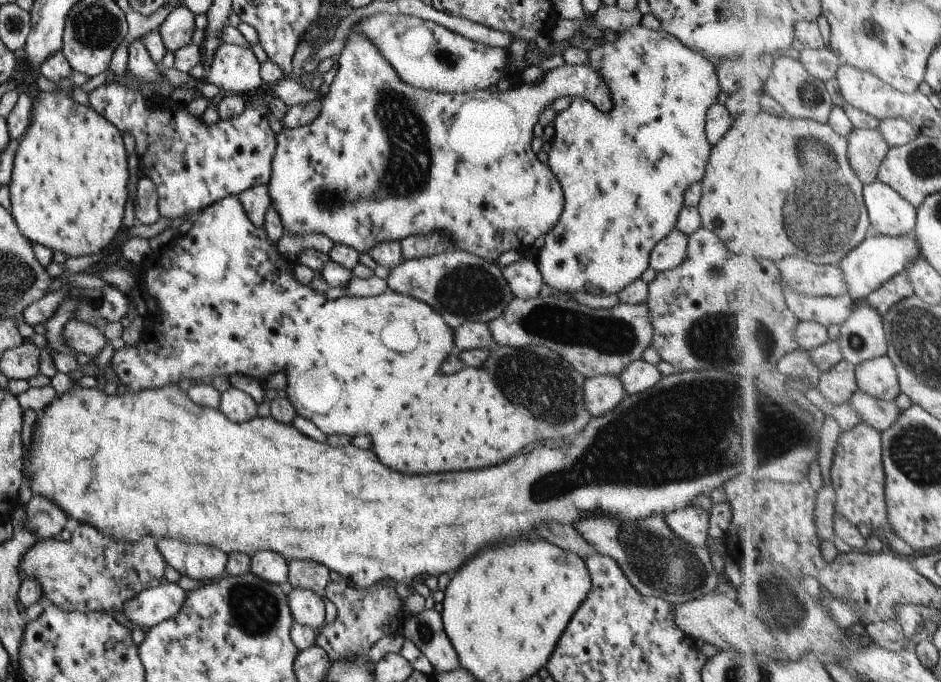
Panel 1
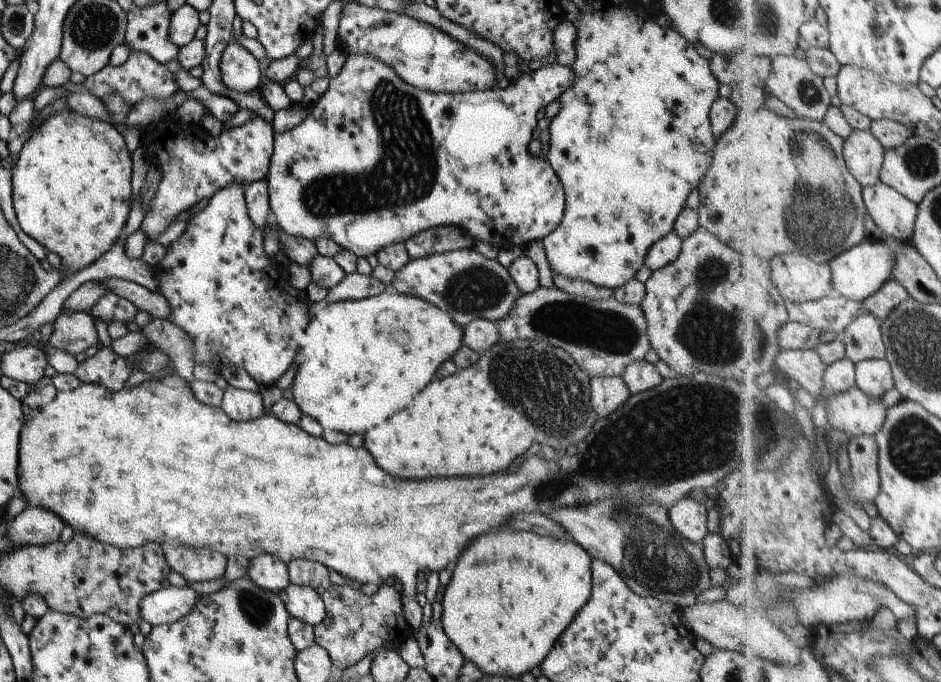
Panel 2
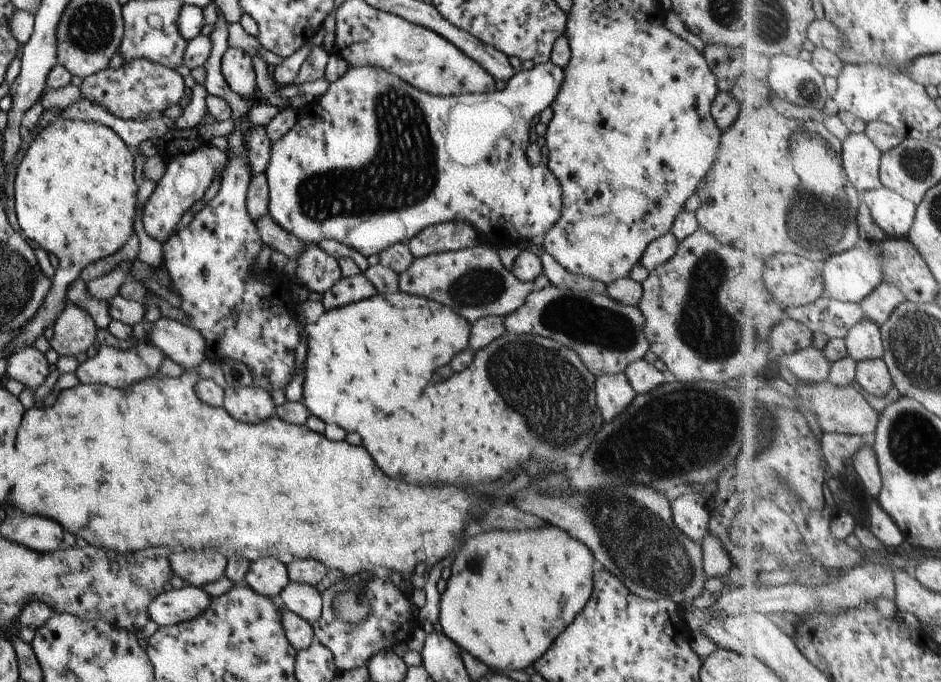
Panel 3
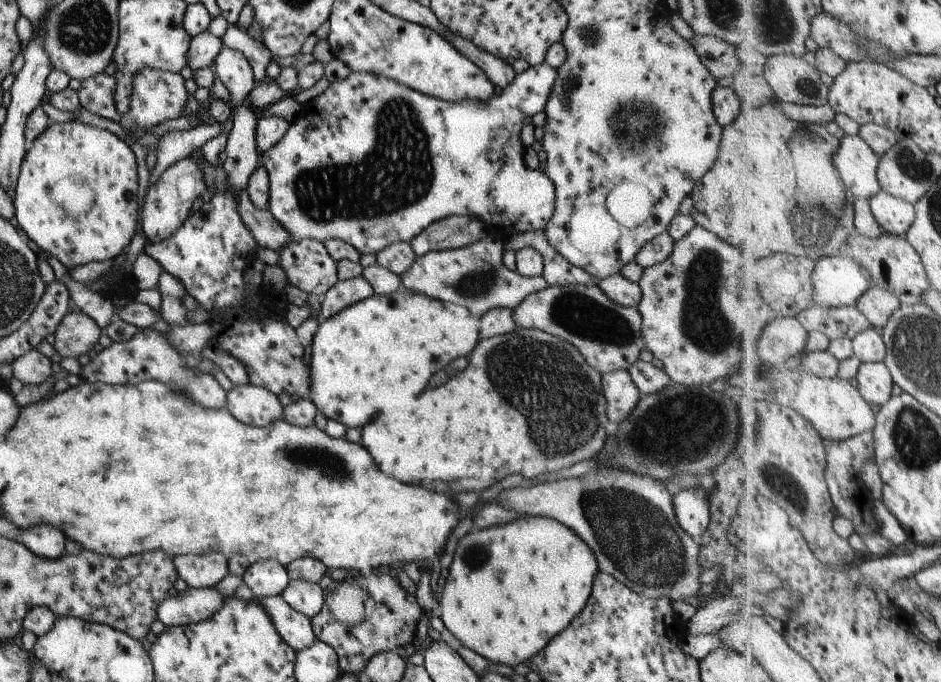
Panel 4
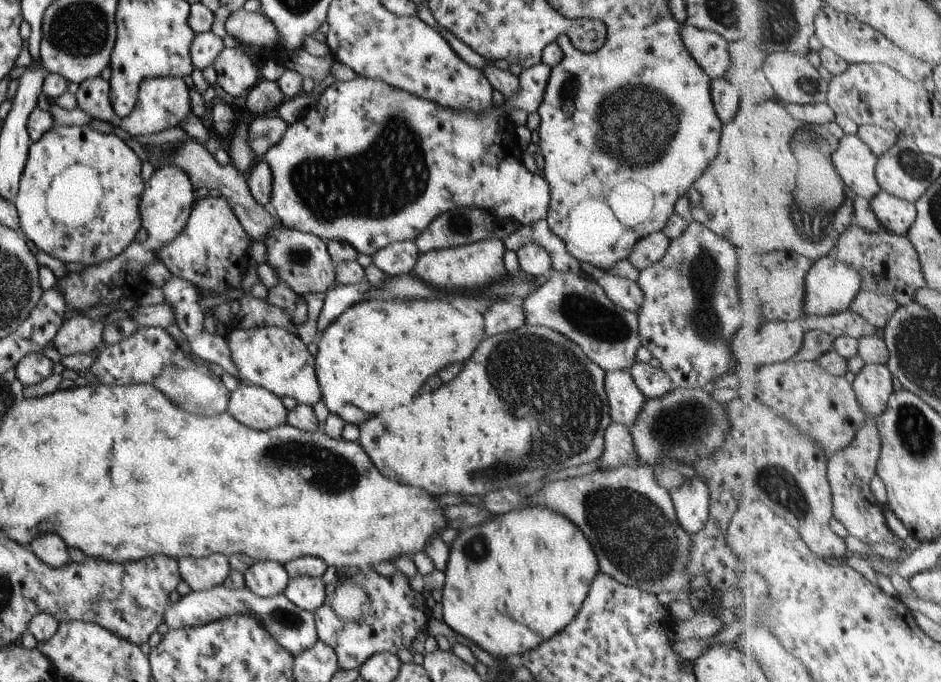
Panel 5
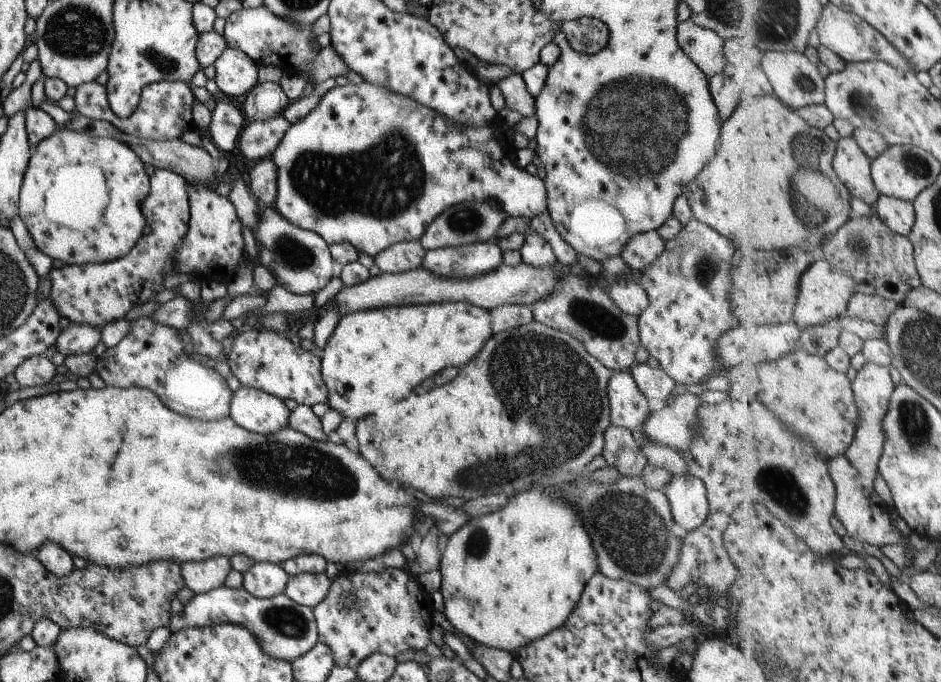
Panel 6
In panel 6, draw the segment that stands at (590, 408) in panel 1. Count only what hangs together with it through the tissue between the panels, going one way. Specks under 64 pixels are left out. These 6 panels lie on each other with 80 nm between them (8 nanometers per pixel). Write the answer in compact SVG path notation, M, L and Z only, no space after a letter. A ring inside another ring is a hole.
M629 370L612 371L606 384L606 395L611 425L630 431L641 428L650 411Z

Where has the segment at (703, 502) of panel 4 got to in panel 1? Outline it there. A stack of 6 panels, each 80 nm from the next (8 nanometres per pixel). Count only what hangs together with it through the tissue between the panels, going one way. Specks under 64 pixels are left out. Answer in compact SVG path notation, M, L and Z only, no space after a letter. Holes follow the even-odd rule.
M699 504L685 506L681 510L665 514L665 522L681 540L694 547L703 547L712 529L713 518L709 520L709 516L715 516L716 512L714 506L707 510L701 510Z

